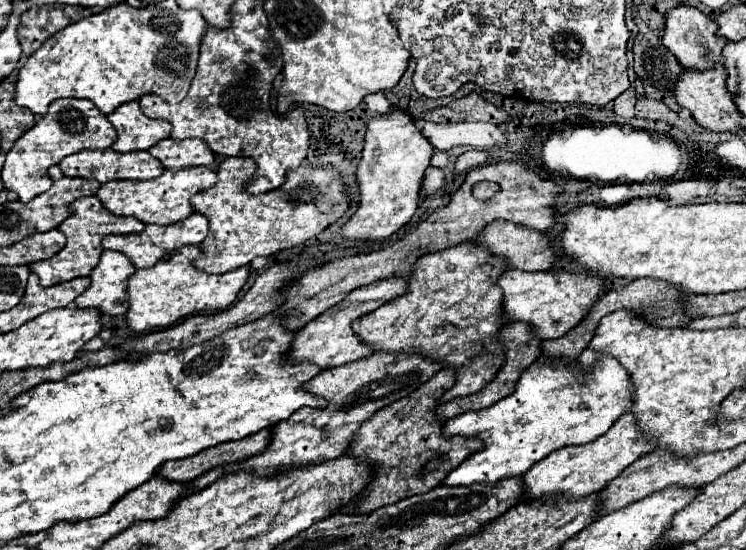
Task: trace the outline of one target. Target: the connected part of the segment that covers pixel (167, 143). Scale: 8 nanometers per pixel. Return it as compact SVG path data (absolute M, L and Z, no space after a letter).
M163 139L157 145L149 149L149 153L163 163L165 169L177 171L183 167L195 167L195 165L211 165L215 161L215 155L201 139Z

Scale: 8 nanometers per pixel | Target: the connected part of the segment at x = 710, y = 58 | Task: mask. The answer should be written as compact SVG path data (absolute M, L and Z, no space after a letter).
M679 5L667 13L665 21L665 35L663 35L663 45L679 59L683 69L695 69L695 71L707 71L717 65L723 65L723 47L725 39L717 35L719 25L707 17L703 11L697 7L685 7Z

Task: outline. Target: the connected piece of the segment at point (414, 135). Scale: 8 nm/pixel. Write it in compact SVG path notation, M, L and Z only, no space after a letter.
M395 109L391 115L371 119L367 125L365 147L355 177L359 185L359 207L341 227L349 241L381 241L391 237L413 217L419 201L423 173L429 167L433 145L413 125L409 113Z

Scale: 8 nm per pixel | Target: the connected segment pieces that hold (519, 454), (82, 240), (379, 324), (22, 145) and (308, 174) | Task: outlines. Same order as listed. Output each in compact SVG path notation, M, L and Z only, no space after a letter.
M599 357L589 377L577 377L575 363L565 367L561 363L545 365L537 361L523 371L515 391L509 397L499 399L487 409L467 411L445 421L443 437L475 437L483 443L483 449L471 453L463 463L451 469L439 485L493 485L501 479L523 475L533 463L561 447L589 443L607 433L607 429L623 413L627 413L633 397L631 391L633 383L627 371L611 357Z
M91 195L91 197L83 197L77 199L75 203L71 203L71 215L59 225L59 231L63 231L63 235L67 237L67 243L63 247L63 251L59 251L59 255L45 259L43 263L31 263L29 271L33 271L35 275L39 275L39 285L41 287L51 287L63 281L71 281L75 277L83 277L89 275L91 269L99 263L99 255L103 251L101 247L101 237L109 235L109 233L139 233L143 231L143 223L135 217L117 217L113 213L109 213L103 203Z
M471 243L421 255L407 275L407 283L411 283L407 295L377 307L351 327L373 353L417 353L433 359L441 369L455 371L455 385L437 403L467 397L485 387L503 363L503 347L497 341L497 333L503 327L503 295L495 285L503 271L505 263L501 259Z
M57 99L51 103L49 113L43 115L31 129L27 129L11 147L7 153L1 179L5 189L15 191L19 199L25 203L33 199L39 193L45 193L51 187L51 179L47 175L47 169L55 163L59 163L63 157L83 151L83 149L107 149L117 139L117 133L113 125L107 121L107 117L97 111L97 107L91 101L85 99Z
M227 157L217 169L217 183L191 197L193 211L209 219L209 233L199 245L201 257L193 263L201 271L227 273L249 265L259 255L267 257L281 249L301 245L343 217L349 207L345 185L333 169L313 169L303 165L289 171L287 181L279 189L251 195L243 189L243 181L253 169L255 165L249 157Z

